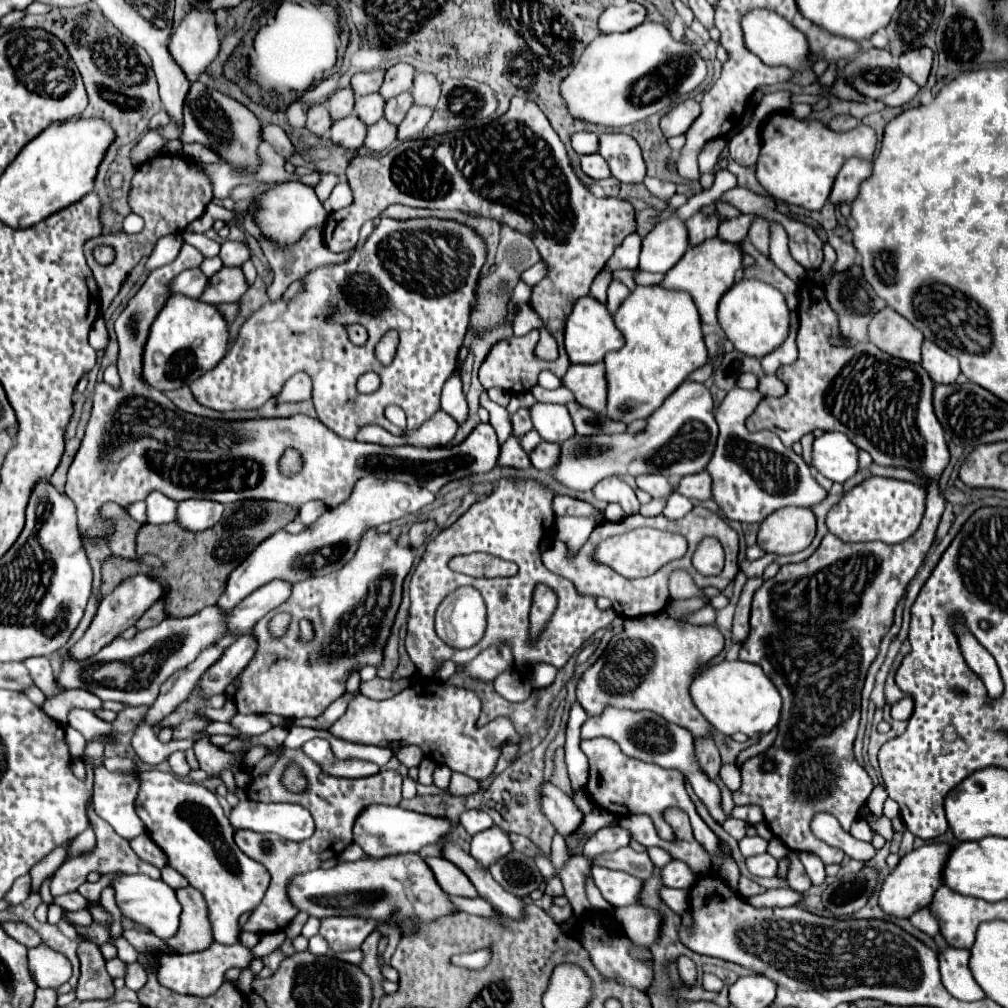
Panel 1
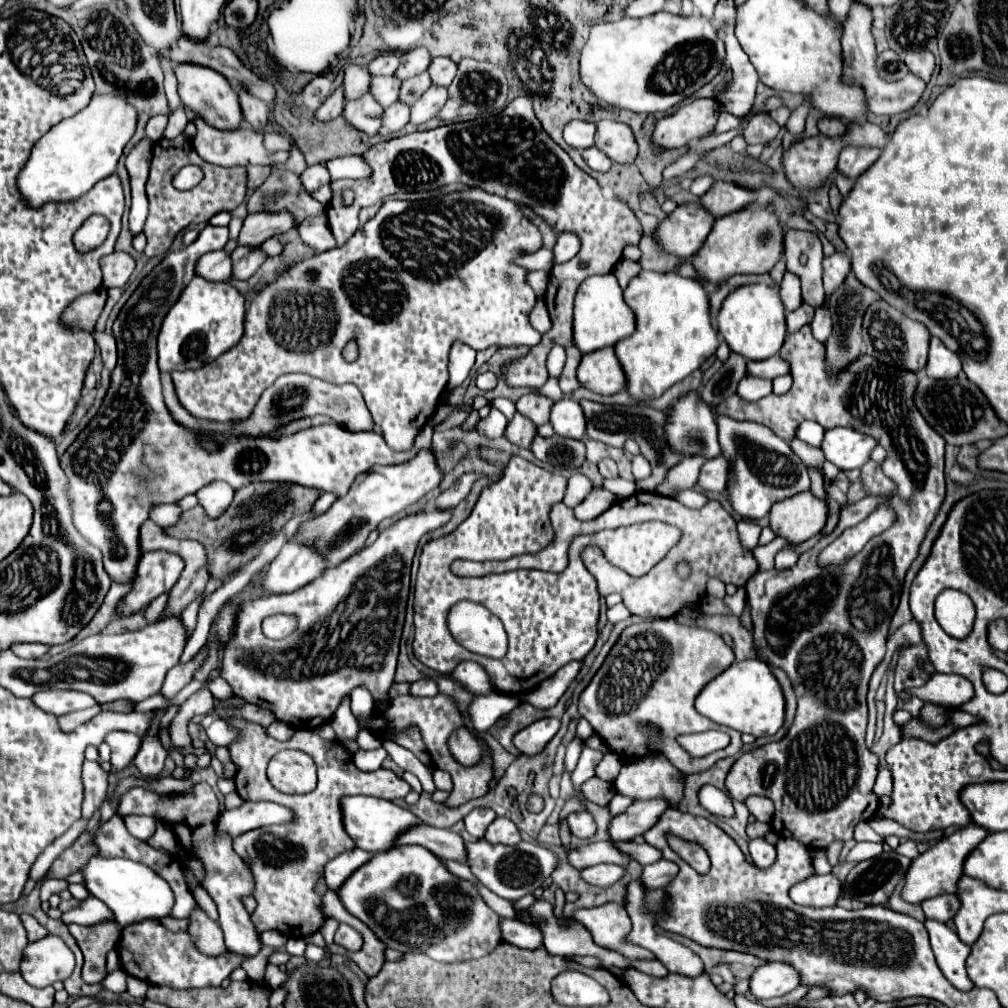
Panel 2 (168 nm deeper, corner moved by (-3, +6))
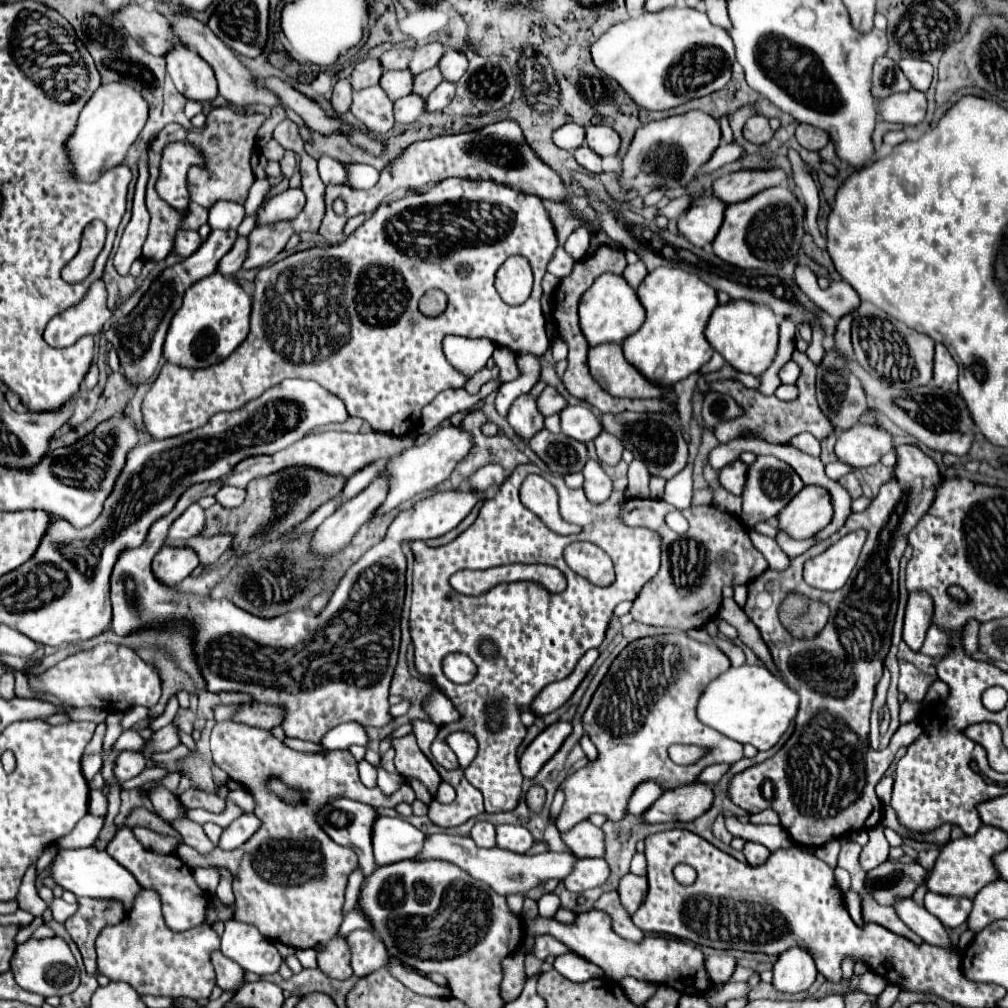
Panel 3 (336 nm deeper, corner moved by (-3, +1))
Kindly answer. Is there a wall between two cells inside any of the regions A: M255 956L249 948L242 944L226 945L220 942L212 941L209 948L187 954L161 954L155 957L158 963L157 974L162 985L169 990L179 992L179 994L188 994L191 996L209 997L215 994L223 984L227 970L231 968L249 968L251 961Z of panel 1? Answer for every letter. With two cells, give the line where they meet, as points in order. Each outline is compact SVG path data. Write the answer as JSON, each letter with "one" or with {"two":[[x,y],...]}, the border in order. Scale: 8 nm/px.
{"A":"one"}

